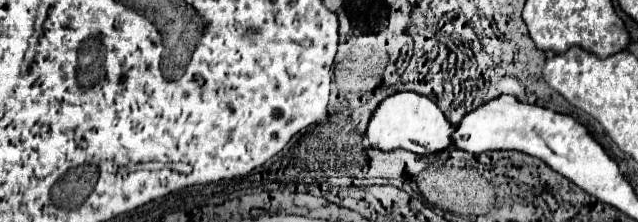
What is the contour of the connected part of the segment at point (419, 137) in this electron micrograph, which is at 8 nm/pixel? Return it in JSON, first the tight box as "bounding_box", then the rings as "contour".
{"bounding_box":[365,91,453,155],"contour":[[[399,91],[385,97],[379,103],[379,107],[371,115],[365,135],[373,147],[383,151],[407,149],[419,155],[427,155],[427,153],[435,153],[451,147],[449,143],[451,131],[453,131],[453,125],[443,117],[441,109],[429,97],[423,97],[413,91]]]}

